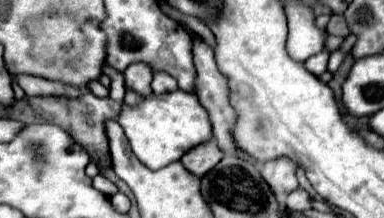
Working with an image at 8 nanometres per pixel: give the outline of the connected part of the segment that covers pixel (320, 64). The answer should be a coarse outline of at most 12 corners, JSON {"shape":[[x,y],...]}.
{"shape":[[329,53],[305,61],[305,67],[321,75],[327,71]]}

